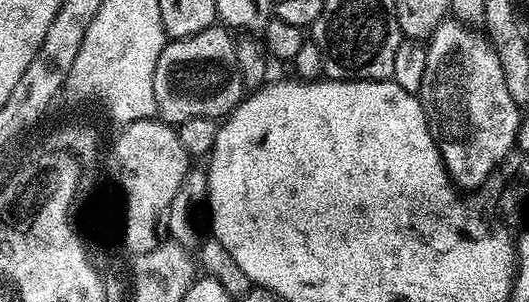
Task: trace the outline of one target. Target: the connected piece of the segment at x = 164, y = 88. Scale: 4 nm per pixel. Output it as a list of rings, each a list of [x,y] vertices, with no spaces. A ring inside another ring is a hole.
[[[216,24],[188,38],[168,41],[155,61],[153,96],[158,117],[168,124],[178,124],[194,118],[216,120],[226,118],[245,97],[245,87],[241,68],[237,64],[237,48],[232,31]]]

